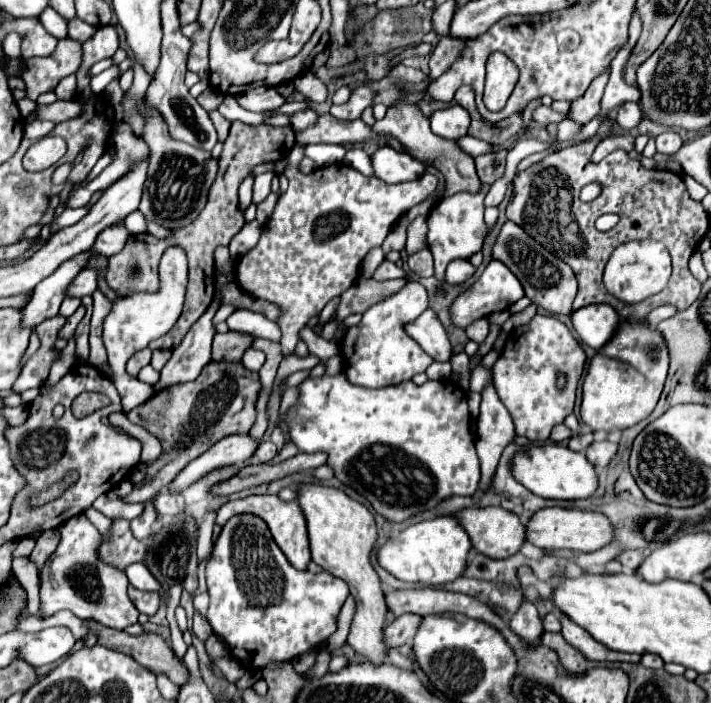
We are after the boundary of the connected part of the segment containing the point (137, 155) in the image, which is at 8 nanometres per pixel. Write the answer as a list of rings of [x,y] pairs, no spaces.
[[[119,122],[115,126],[113,144],[117,148],[117,158],[95,180],[91,180],[89,184],[85,184],[85,204],[89,204],[93,192],[105,190],[107,186],[111,186],[111,182],[115,182],[117,178],[121,178],[129,170],[129,166],[131,166],[133,160],[141,160],[141,158],[147,156],[145,144],[139,138],[133,136],[131,126],[127,126],[125,122]]]

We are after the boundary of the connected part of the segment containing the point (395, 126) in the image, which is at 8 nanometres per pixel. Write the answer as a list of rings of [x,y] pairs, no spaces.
[[[397,100],[393,106],[389,106],[385,118],[373,124],[373,130],[385,132],[385,134],[395,134],[395,138],[399,138],[399,142],[403,142],[403,146],[411,146],[411,150],[415,150],[415,154],[419,154],[419,158],[435,158],[435,168],[447,178],[447,188],[443,192],[443,198],[453,196],[457,192],[477,194],[481,190],[481,182],[475,174],[473,158],[469,154],[465,154],[463,150],[459,150],[459,146],[453,140],[443,140],[443,138],[435,136],[429,128],[429,120],[423,116],[423,112],[417,104],[413,104],[409,100]]]

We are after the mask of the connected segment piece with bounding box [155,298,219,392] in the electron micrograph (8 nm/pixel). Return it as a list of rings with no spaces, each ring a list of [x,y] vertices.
[[[215,298],[207,312],[195,322],[195,326],[191,326],[179,348],[173,350],[171,360],[161,370],[161,382],[155,386],[155,392],[179,382],[195,380],[201,374],[201,370],[211,362],[211,340],[215,336],[211,318],[217,312],[217,308],[219,304]]]

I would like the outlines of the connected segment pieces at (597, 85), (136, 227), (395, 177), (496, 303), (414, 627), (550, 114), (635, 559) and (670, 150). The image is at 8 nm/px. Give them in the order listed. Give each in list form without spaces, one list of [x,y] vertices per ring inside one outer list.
[[[611,68],[603,70],[603,72],[591,82],[591,86],[587,88],[587,92],[571,106],[571,118],[575,118],[575,122],[587,124],[587,122],[599,112],[599,100],[601,100],[601,94],[603,94],[605,86],[607,86],[609,74],[611,74]]]
[[[139,210],[131,212],[131,214],[125,218],[125,226],[127,226],[129,234],[143,234],[143,232],[147,232],[147,226],[145,226],[145,224],[147,224],[147,222],[145,222],[145,218],[143,218],[143,214],[141,214]]]
[[[379,146],[371,156],[371,164],[373,164],[375,176],[387,184],[415,180],[425,172],[419,160],[407,154],[399,154],[389,146]]]
[[[491,260],[487,264],[487,268],[483,270],[483,274],[479,276],[479,280],[469,288],[465,290],[463,294],[459,294],[455,298],[455,302],[451,304],[449,308],[449,316],[451,316],[451,322],[457,326],[457,328],[467,328],[471,322],[475,320],[481,320],[481,318],[487,318],[489,314],[493,312],[503,312],[503,310],[509,310],[519,298],[523,298],[525,292],[519,284],[519,280],[515,278],[515,274],[499,260]]]
[[[403,614],[403,616],[395,618],[395,622],[391,622],[385,628],[385,640],[389,642],[389,646],[403,646],[409,640],[413,640],[413,636],[419,630],[421,620],[423,618],[417,614]]]
[[[543,104],[533,110],[533,120],[541,126],[547,126],[549,122],[561,122],[563,118],[565,118],[565,114],[557,114],[555,110],[551,110],[549,106],[543,106]]]
[[[625,550],[623,554],[619,554],[615,560],[621,562],[623,570],[637,570],[637,566],[641,564],[641,554],[637,550]]]
[[[665,132],[656,137],[655,142],[657,150],[663,154],[675,154],[683,146],[683,140],[677,132]]]

